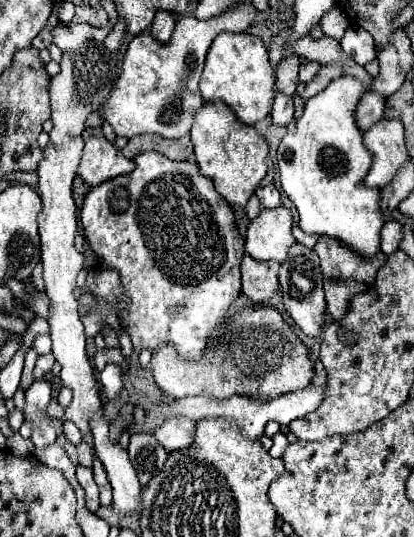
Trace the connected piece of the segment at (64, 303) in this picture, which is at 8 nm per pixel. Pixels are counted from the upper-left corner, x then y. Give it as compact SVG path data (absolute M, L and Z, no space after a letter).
M91 41L83 47L63 53L61 57L61 71L59 75L51 77L49 95L51 95L51 121L53 129L49 133L49 145L43 149L43 161L39 163L39 191L43 199L43 209L39 213L39 231L41 231L41 261L43 261L43 277L47 283L47 295L51 299L51 315L47 317L51 325L51 339L53 339L53 355L61 363L61 381L73 391L73 401L65 409L65 419L71 419L87 441L93 447L93 435L89 421L103 411L103 397L101 385L95 379L95 369L89 363L85 353L85 333L79 317L79 301L73 295L77 287L77 273L83 269L83 253L75 249L75 233L77 233L77 207L71 195L71 183L79 167L83 139L81 131L85 129L85 119L89 113L101 109L113 83L117 79L117 65L111 61L109 49L99 43Z

